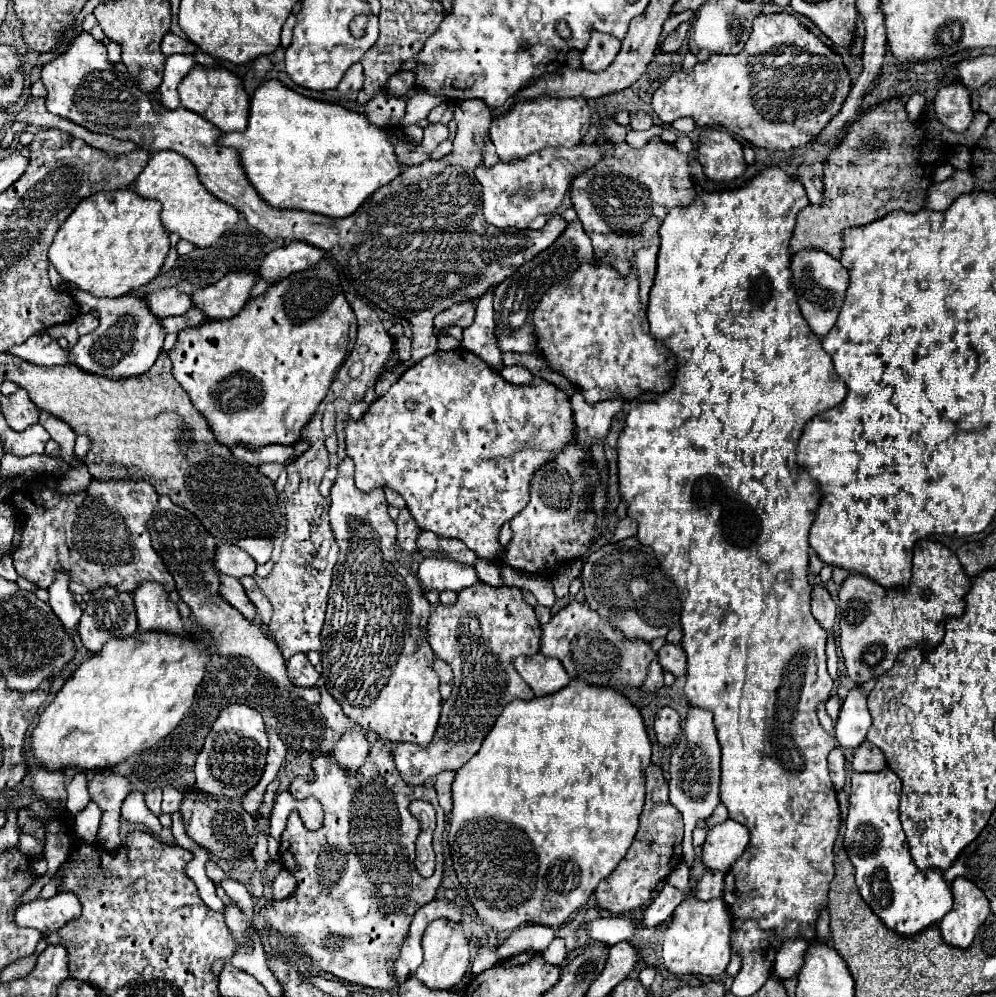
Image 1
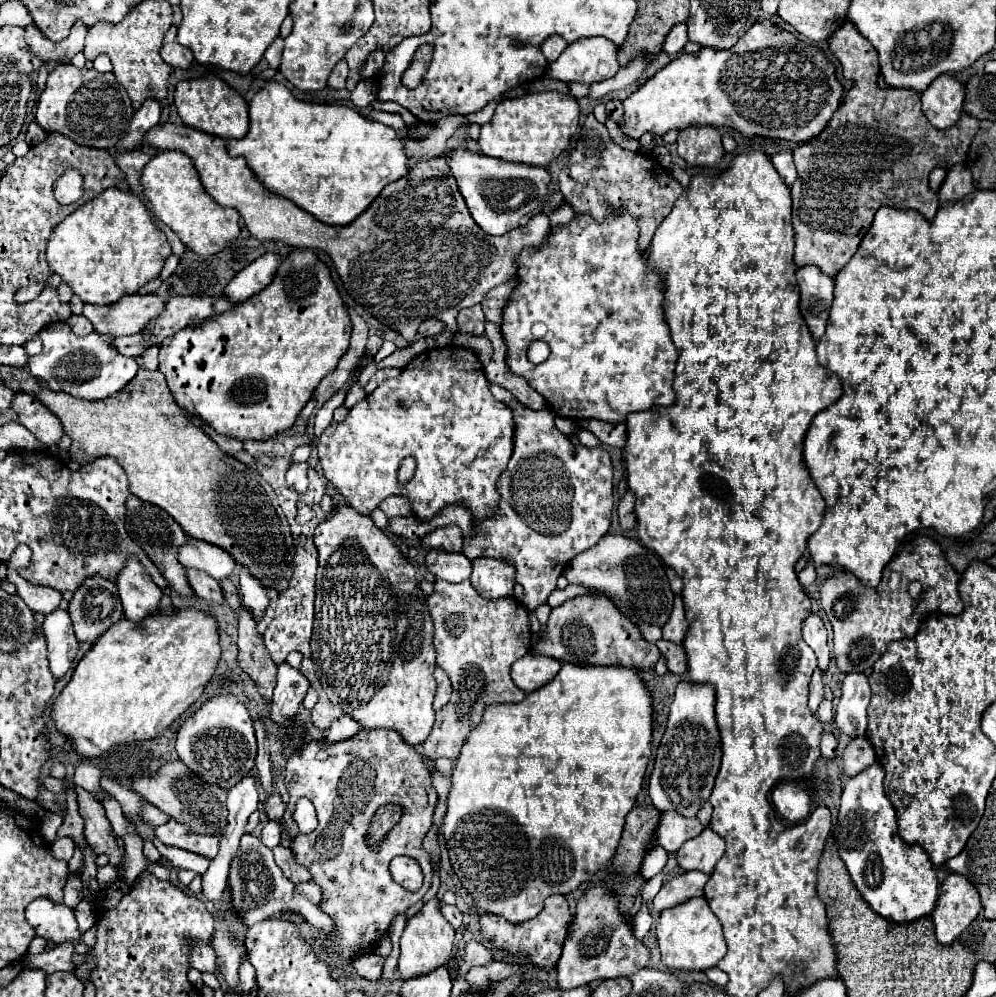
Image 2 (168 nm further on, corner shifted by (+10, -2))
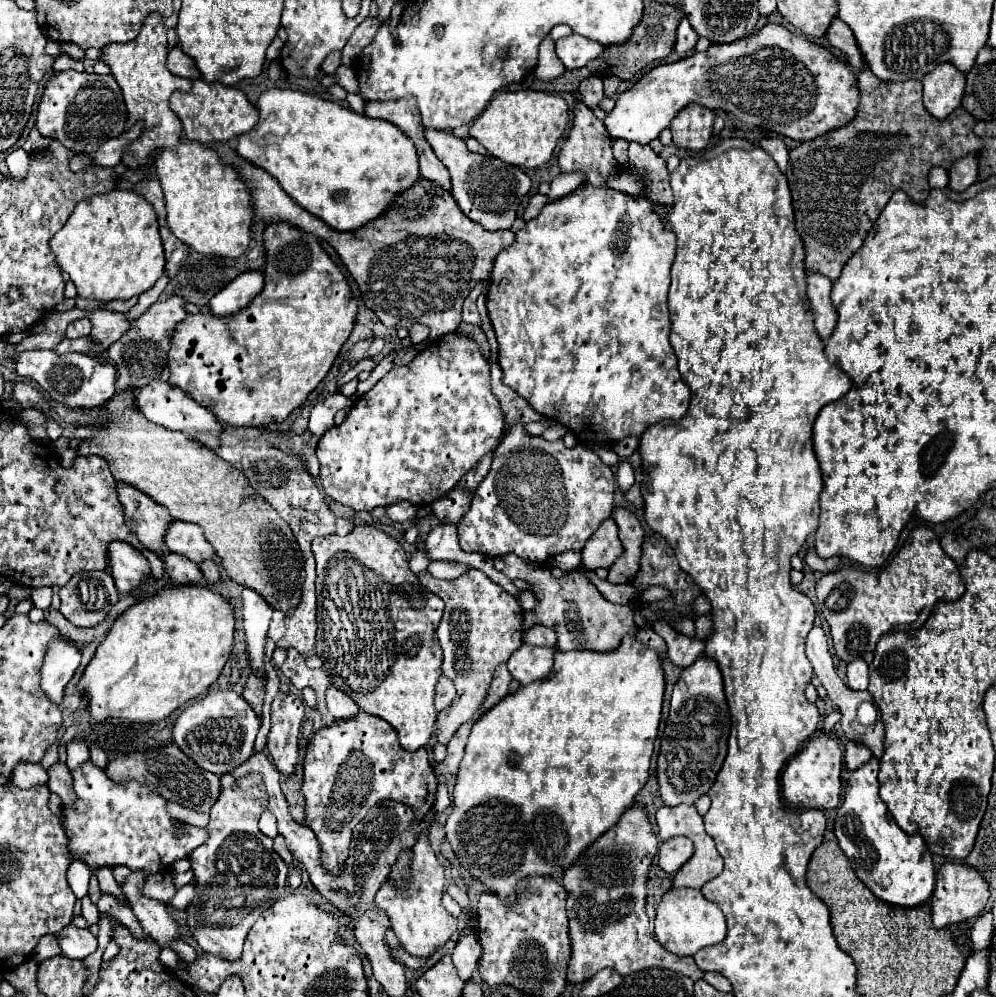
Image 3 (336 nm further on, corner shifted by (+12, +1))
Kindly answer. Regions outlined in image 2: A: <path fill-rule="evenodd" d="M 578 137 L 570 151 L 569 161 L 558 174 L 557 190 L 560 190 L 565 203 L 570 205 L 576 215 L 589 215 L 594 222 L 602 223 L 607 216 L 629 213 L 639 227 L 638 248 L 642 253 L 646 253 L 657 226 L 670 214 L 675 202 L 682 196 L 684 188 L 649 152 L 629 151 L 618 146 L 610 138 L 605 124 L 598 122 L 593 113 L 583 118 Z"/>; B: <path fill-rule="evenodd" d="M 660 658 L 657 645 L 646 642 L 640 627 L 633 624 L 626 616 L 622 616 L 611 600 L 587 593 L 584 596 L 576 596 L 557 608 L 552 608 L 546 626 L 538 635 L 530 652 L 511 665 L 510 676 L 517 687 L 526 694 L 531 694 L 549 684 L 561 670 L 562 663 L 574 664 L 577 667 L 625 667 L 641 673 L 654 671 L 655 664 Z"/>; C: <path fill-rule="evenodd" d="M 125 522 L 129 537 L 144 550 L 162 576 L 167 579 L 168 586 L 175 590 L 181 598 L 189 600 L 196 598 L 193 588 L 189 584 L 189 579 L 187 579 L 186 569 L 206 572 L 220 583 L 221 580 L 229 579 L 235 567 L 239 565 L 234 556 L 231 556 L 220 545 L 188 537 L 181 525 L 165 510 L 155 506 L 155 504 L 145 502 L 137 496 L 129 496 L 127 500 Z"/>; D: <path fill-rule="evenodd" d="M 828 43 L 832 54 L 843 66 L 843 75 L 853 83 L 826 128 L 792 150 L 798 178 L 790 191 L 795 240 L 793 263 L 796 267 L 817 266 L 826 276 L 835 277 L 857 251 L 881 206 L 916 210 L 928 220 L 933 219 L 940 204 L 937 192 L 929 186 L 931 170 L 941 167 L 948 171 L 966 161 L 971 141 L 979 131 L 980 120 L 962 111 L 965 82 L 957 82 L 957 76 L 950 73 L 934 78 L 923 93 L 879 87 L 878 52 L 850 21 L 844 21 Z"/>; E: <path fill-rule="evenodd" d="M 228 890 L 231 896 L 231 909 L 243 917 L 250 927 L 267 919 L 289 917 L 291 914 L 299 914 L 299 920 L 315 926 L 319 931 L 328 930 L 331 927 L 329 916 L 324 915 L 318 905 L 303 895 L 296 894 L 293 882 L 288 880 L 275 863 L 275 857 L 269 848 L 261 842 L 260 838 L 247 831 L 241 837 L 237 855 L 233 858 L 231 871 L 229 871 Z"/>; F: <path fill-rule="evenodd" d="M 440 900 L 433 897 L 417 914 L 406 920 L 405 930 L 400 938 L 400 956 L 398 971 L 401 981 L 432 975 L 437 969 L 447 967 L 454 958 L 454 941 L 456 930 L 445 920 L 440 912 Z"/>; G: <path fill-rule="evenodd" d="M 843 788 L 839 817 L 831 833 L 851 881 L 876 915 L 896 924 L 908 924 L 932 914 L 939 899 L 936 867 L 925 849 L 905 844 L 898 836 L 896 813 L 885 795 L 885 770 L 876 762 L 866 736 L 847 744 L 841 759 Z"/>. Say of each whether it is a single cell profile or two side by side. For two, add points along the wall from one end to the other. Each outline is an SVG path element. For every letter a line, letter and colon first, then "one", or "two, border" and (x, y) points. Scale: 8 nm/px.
A: one
B: two, border (530, 650), (545, 654), (562, 662)
C: two, border (188, 537), (178, 552), (178, 561), (185, 569)
D: two, border (920, 93), (919, 100), (922, 113), (932, 125), (939, 129), (953, 125), (963, 112)
E: one
F: one
G: two, border (875, 760), (867, 768), (845, 778)

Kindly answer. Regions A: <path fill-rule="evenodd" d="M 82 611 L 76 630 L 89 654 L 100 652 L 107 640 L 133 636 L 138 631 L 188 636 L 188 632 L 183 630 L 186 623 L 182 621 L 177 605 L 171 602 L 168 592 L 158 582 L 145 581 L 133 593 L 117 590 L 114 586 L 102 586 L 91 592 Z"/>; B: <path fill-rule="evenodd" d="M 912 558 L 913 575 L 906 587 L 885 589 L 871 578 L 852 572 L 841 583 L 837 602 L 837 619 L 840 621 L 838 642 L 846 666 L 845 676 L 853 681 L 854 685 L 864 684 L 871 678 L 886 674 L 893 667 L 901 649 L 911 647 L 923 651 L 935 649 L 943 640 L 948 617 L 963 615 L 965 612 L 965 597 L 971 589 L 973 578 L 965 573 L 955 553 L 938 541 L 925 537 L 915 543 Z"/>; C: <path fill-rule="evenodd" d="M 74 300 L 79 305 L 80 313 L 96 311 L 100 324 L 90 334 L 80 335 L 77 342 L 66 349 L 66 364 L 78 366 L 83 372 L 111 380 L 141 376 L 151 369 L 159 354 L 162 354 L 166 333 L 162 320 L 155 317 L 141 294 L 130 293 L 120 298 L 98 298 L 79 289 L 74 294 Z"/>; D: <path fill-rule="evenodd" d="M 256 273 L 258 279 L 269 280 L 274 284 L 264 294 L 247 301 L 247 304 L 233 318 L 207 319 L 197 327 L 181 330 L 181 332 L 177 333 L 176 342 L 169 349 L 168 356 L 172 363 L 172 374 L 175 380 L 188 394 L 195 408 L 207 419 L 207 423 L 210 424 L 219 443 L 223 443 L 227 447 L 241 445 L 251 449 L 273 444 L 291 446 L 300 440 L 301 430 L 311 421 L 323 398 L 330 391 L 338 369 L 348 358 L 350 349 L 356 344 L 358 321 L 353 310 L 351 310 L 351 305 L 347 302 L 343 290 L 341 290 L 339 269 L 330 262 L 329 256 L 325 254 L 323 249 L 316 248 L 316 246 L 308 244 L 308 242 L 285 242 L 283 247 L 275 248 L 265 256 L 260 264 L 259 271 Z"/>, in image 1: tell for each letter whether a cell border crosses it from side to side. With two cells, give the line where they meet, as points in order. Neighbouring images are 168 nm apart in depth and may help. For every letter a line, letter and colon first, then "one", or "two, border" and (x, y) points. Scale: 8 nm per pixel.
A: two, border (132, 593), (131, 597), (135, 608), (138, 630)
B: one
C: one
D: two, border (325, 254), (311, 267), (306, 267), (301, 271), (294, 271), (274, 283)

